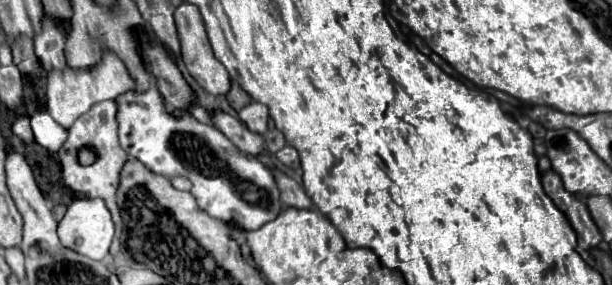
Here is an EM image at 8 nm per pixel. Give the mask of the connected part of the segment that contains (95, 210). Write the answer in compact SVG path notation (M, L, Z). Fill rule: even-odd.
M85 197L85 199L75 199L69 205L65 217L59 221L57 233L59 233L59 239L65 247L69 247L81 255L87 255L89 259L103 261L109 255L109 247L115 237L115 223L113 223L111 213L109 213L103 199Z

